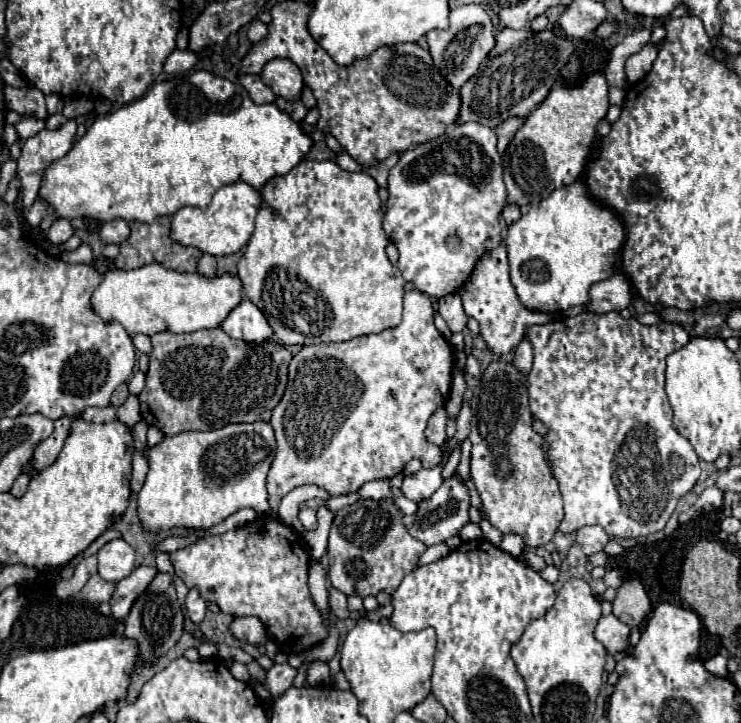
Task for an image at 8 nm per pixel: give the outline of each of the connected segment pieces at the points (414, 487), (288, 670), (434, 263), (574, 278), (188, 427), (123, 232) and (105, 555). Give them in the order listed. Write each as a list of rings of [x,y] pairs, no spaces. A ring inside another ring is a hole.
[[[437,465],[433,469],[421,469],[421,471],[413,473],[413,475],[407,475],[403,479],[401,493],[411,501],[429,499],[439,489],[439,485],[443,483],[441,471],[443,471],[441,465]]]
[[[275,663],[275,665],[267,671],[267,683],[265,683],[265,687],[271,691],[273,697],[277,697],[277,695],[281,695],[285,689],[291,687],[295,675],[297,675],[297,669],[291,667],[289,663]]]
[[[455,125],[453,129],[449,127],[441,137],[407,149],[399,163],[389,171],[387,191],[389,199],[383,215],[383,231],[399,251],[397,267],[405,281],[413,283],[429,297],[439,299],[459,291],[481,255],[501,245],[499,217],[505,207],[507,191],[503,183],[501,155],[497,151],[497,135],[487,125]]]
[[[581,181],[555,189],[547,199],[539,201],[535,207],[529,209],[527,215],[513,223],[505,239],[511,265],[511,283],[515,285],[521,303],[529,311],[541,313],[559,313],[573,305],[589,303],[589,287],[615,273],[615,263],[623,239],[625,231],[621,221],[613,215],[613,211],[603,205],[597,205],[597,201],[587,193]]]
[[[221,327],[203,329],[187,335],[157,333],[151,337],[151,343],[153,353],[149,355],[147,385],[139,395],[141,417],[167,437],[181,431],[211,431],[229,423],[269,421],[271,411],[283,397],[287,385],[287,367],[293,357],[287,347],[277,341],[245,343],[229,337]]]
[[[115,219],[115,221],[109,221],[109,223],[103,223],[101,225],[101,241],[107,245],[107,243],[123,243],[127,237],[129,237],[129,223],[123,221],[123,219]]]
[[[113,539],[107,545],[103,545],[97,557],[99,557],[99,575],[111,583],[129,577],[135,569],[135,551],[123,539]]]

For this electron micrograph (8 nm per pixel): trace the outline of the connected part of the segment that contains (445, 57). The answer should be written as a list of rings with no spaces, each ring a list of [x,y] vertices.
[[[463,5],[463,7],[451,9],[449,29],[445,31],[433,29],[427,33],[427,43],[429,43],[429,53],[439,73],[455,89],[461,89],[479,71],[479,65],[489,55],[491,47],[495,47],[495,27],[487,11],[483,9],[483,5]]]

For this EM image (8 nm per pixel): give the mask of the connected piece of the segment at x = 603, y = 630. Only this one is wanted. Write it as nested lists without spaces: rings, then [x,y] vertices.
[[[615,615],[601,617],[595,627],[595,639],[605,645],[605,649],[615,655],[617,651],[625,651],[629,647],[629,627],[621,623]]]

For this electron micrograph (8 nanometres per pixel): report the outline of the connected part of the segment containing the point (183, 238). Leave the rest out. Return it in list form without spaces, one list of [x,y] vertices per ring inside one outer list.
[[[231,183],[221,187],[215,195],[213,201],[209,203],[207,209],[199,209],[199,207],[183,207],[179,209],[171,221],[171,237],[173,241],[181,243],[181,245],[193,245],[197,249],[201,249],[203,253],[209,255],[233,255],[237,253],[243,245],[249,243],[253,229],[255,229],[255,215],[261,209],[261,193],[243,183]]]

